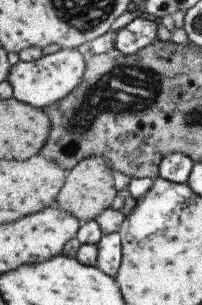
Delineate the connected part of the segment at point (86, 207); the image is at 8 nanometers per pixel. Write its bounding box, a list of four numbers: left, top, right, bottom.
[55,157,116,221]

